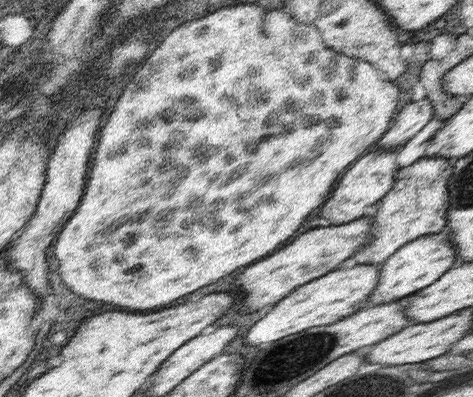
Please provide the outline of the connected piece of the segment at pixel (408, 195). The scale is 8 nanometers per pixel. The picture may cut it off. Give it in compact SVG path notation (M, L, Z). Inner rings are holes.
M422 157L410 166L400 168L395 174L393 187L370 210L373 218L373 239L355 252L354 256L339 264L338 269L352 268L355 264L371 264L381 267L389 256L401 246L424 235L446 230L450 208L448 188L454 161L449 158ZM378 206L378 207L377 207ZM378 208L378 209L377 209Z

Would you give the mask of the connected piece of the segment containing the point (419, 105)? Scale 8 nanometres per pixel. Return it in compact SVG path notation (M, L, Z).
M428 97L405 104L398 118L394 120L394 124L378 139L376 148L382 150L402 148L433 117L434 110Z

